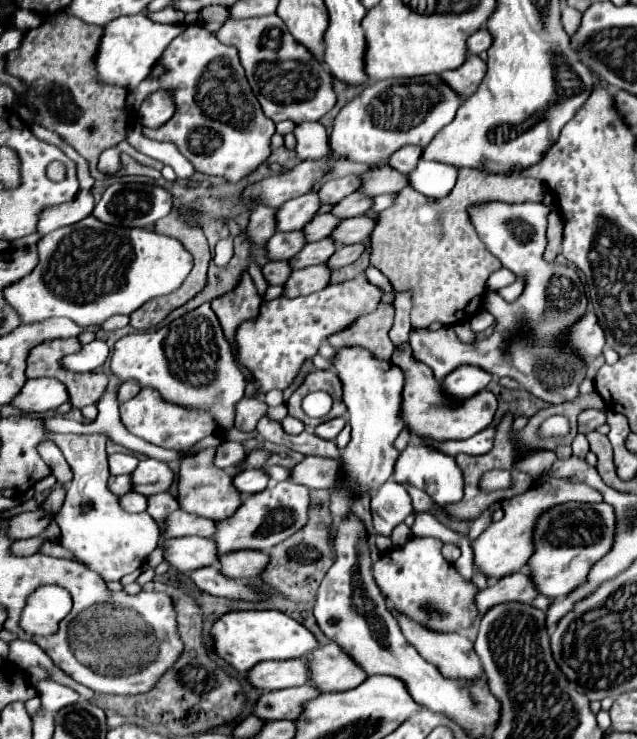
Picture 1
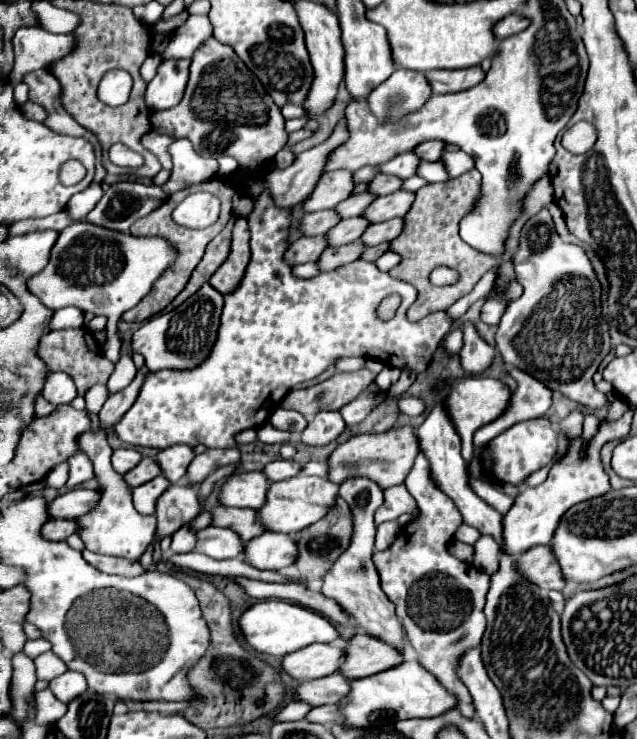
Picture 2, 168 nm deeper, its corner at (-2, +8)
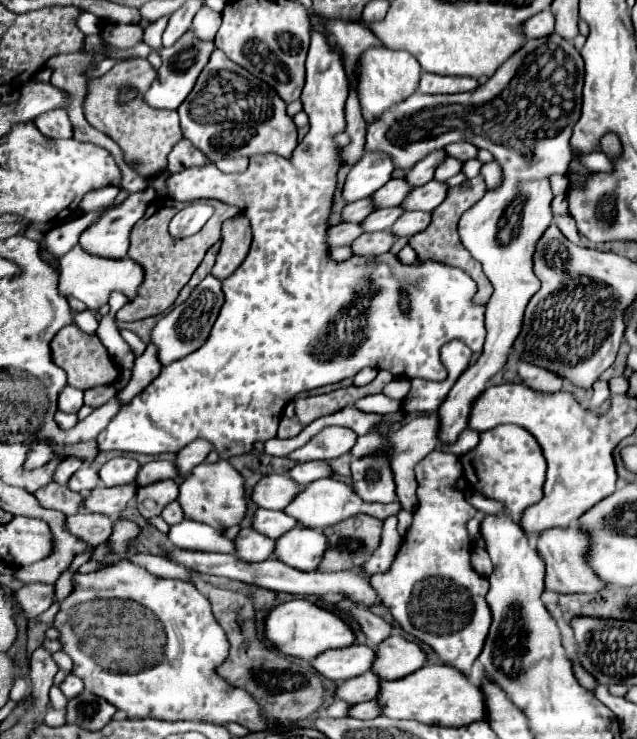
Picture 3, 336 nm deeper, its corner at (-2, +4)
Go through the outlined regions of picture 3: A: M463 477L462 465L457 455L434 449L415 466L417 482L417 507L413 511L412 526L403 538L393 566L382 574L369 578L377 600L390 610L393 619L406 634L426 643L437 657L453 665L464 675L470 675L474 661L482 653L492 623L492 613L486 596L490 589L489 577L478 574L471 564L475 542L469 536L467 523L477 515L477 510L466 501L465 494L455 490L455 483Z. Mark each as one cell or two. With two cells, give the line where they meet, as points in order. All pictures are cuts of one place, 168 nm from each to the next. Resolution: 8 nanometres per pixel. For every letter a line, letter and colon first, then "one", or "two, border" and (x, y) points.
A: one

